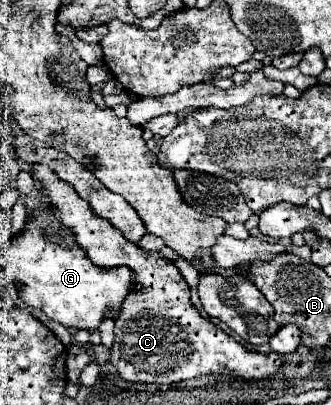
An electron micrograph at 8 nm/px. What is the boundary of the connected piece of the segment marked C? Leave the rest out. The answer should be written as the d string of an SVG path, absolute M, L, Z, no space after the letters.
M34 164L32 170L34 170L34 178L38 178L44 184L44 194L50 200L50 204L58 210L58 218L62 218L64 226L70 226L74 230L78 244L88 252L90 260L96 266L106 266L106 268L128 266L134 274L134 278L132 278L134 288L130 290L130 294L126 296L126 302L122 304L122 310L118 312L116 326L114 326L114 346L110 350L112 352L110 360L124 380L146 382L146 384L148 382L172 384L172 382L196 378L200 374L232 374L232 376L252 380L252 378L268 378L278 372L282 362L276 354L266 356L266 354L246 350L234 338L230 338L226 332L222 332L214 322L210 322L198 314L198 310L190 302L190 288L188 288L186 280L182 278L178 268L172 266L172 262L168 258L154 254L154 252L146 252L134 242L126 242L126 238L122 238L122 234L118 234L118 230L114 230L106 220L94 218L94 212L90 210L90 206L86 206L86 202L82 198L78 198L78 194L74 194L74 188L70 184L58 180L56 174L52 174L52 170L48 170L46 164Z

